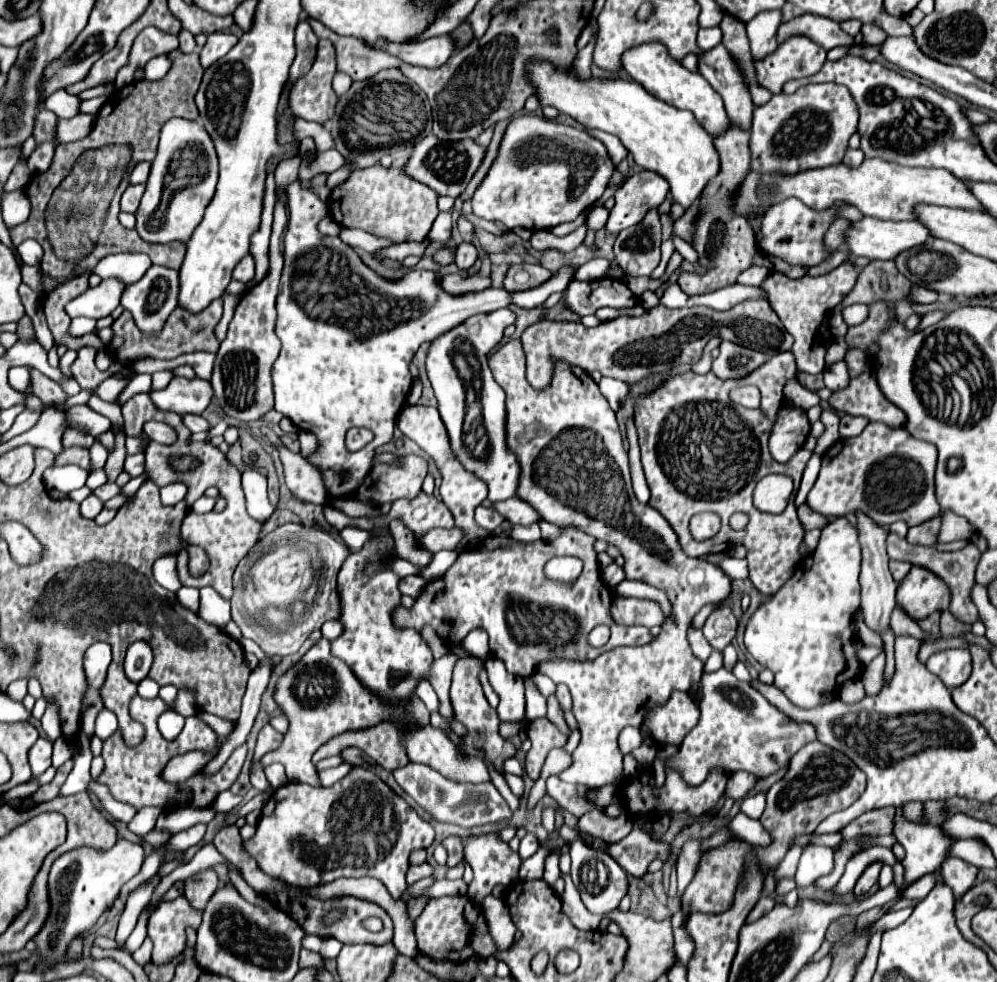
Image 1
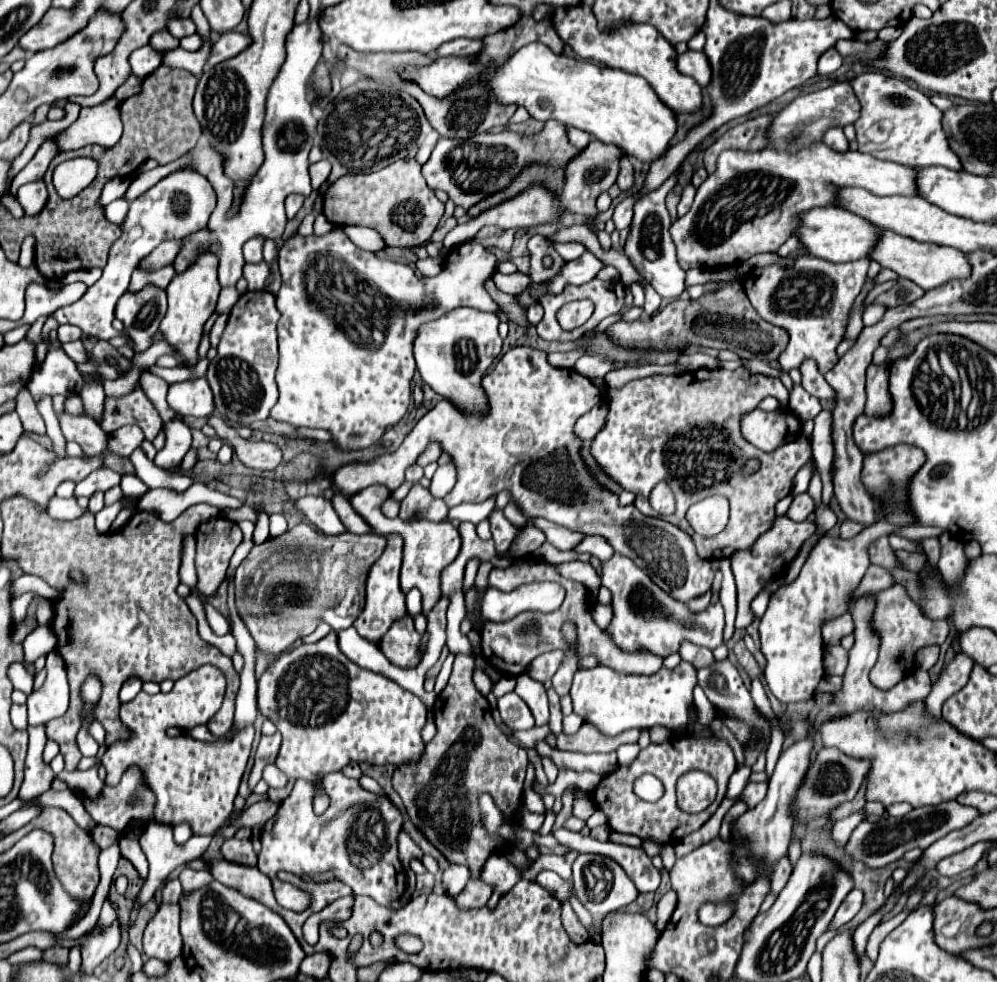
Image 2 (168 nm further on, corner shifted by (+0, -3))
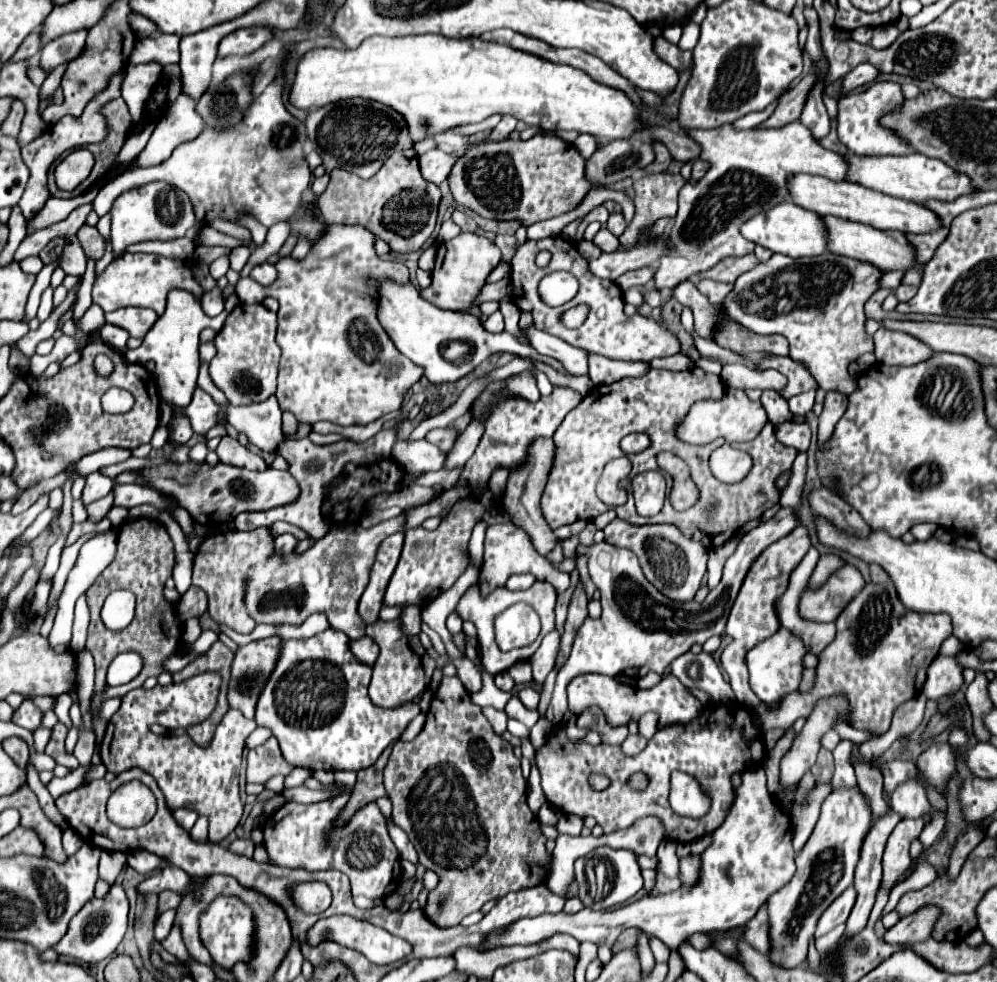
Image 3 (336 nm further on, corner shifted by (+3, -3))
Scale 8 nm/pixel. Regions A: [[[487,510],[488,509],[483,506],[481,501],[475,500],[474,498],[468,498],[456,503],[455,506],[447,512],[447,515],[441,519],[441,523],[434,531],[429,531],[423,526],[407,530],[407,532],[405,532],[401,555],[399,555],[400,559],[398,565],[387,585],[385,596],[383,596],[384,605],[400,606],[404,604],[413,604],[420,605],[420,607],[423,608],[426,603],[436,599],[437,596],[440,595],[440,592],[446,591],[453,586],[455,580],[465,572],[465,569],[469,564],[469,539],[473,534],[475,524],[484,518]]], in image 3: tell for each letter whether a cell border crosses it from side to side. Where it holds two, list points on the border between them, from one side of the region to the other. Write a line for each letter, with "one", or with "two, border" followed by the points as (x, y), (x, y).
A: one

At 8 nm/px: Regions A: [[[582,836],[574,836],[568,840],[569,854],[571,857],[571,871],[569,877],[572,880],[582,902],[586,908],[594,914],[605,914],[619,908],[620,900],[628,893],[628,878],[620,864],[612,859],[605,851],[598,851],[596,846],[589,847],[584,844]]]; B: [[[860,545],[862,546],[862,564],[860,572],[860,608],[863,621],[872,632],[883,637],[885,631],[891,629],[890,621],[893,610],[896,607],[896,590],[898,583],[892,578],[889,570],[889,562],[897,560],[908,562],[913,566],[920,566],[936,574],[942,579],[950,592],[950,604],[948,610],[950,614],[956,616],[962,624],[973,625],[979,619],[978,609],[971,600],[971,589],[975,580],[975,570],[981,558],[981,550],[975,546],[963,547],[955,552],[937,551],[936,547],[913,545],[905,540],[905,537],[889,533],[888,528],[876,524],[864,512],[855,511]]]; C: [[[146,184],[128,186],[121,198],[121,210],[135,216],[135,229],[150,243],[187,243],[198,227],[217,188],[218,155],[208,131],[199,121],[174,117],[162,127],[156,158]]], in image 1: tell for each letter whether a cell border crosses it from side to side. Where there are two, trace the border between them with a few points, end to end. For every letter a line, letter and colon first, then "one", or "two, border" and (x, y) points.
A: one
B: two, border (888, 532), (885, 540), (885, 550), (890, 561)
C: two, border (145, 184), (141, 200), (134, 213)

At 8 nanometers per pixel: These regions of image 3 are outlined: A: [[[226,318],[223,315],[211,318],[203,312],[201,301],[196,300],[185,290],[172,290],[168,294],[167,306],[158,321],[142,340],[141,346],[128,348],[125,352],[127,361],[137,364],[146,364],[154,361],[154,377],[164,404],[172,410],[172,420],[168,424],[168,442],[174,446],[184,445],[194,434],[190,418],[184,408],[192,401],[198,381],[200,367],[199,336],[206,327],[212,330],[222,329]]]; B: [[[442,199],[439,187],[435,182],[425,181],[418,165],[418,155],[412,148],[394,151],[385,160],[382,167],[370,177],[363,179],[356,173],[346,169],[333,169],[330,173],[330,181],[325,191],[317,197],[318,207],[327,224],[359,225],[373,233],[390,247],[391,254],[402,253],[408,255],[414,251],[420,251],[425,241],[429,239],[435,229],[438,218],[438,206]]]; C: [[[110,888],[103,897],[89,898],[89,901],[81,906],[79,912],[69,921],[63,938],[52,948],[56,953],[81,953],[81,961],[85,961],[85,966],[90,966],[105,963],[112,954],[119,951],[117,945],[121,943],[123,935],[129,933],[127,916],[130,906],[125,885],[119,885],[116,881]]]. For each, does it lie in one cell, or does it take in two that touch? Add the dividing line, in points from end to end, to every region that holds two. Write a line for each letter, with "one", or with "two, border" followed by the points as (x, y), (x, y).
A: one
B: one
C: one

